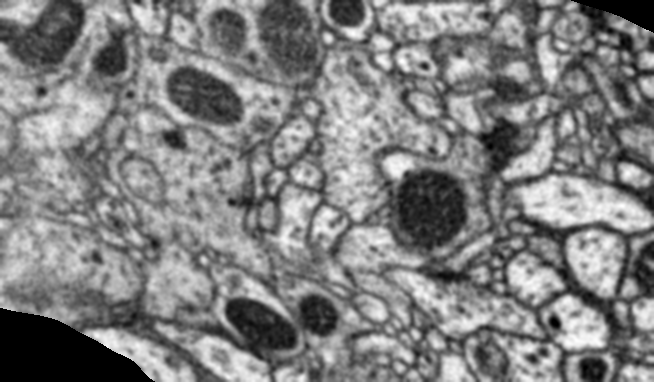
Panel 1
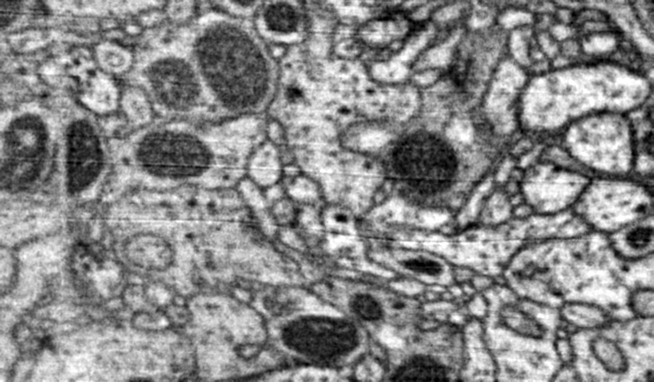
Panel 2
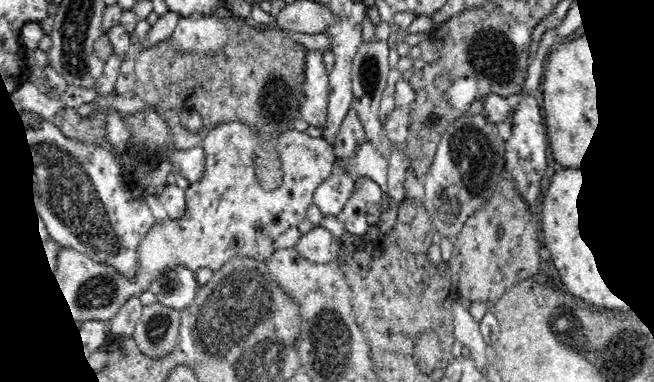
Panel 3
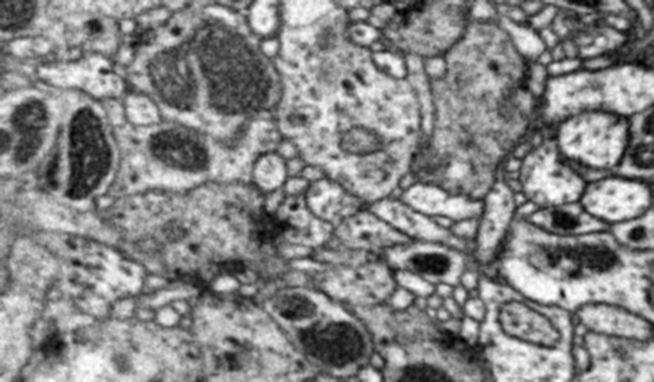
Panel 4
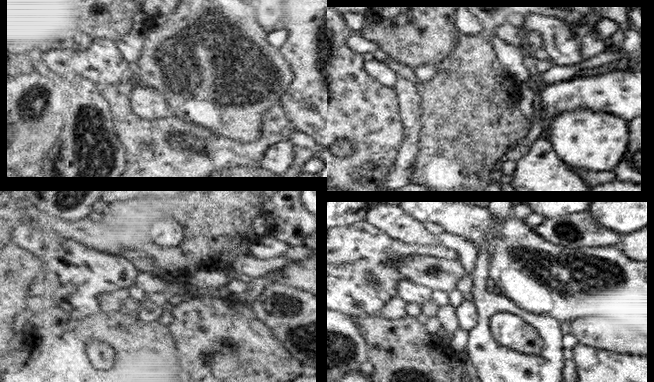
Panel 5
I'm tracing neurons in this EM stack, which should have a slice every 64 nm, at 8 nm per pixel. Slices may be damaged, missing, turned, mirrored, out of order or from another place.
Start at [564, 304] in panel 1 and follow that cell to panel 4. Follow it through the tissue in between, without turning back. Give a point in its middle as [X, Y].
[614, 199]

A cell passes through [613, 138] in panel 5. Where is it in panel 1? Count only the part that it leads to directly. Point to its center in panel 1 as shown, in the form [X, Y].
[598, 261]

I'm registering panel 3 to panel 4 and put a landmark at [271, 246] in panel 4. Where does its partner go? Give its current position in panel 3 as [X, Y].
[393, 232]

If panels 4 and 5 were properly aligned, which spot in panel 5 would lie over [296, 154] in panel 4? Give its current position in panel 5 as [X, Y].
[305, 139]

